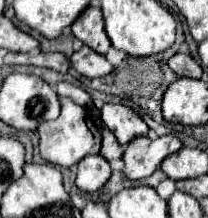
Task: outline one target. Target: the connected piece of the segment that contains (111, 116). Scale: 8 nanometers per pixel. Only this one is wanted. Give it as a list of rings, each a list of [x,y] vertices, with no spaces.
[[[104,104],[102,122],[114,132],[120,144],[128,144],[130,140],[148,134],[146,122],[132,108],[122,104]]]

